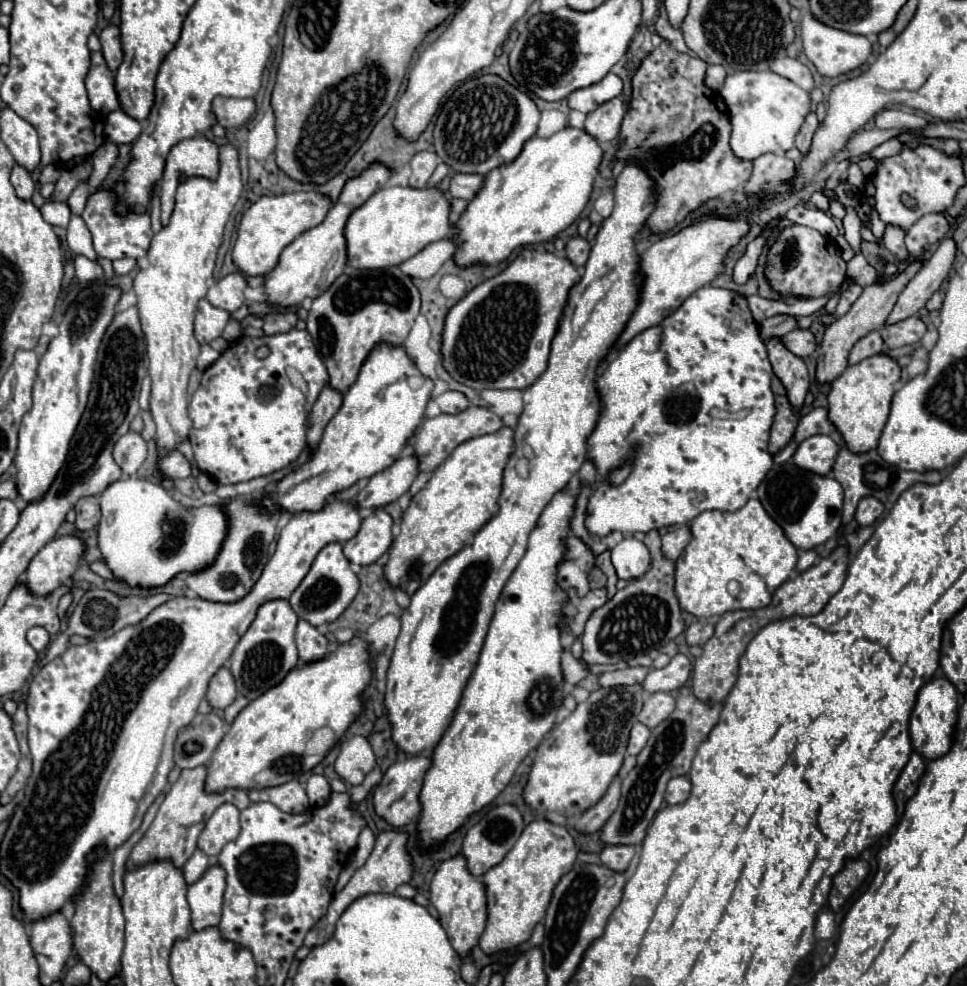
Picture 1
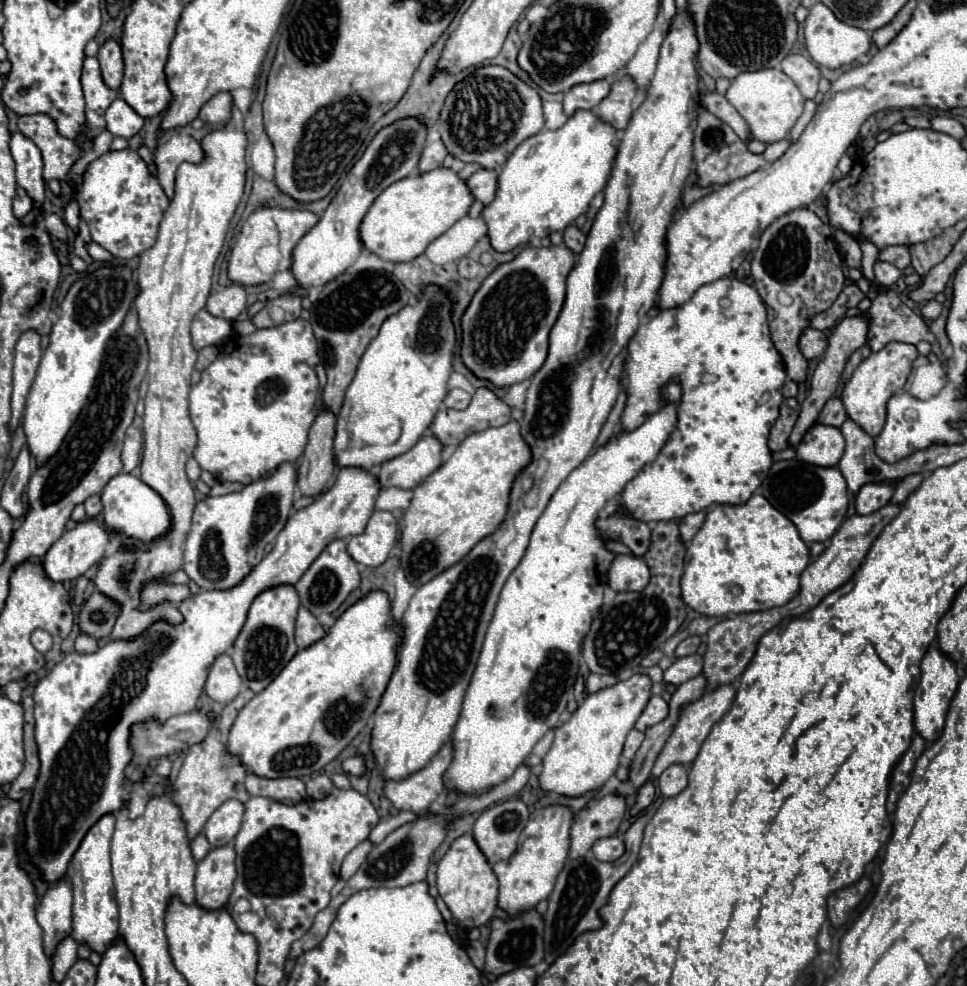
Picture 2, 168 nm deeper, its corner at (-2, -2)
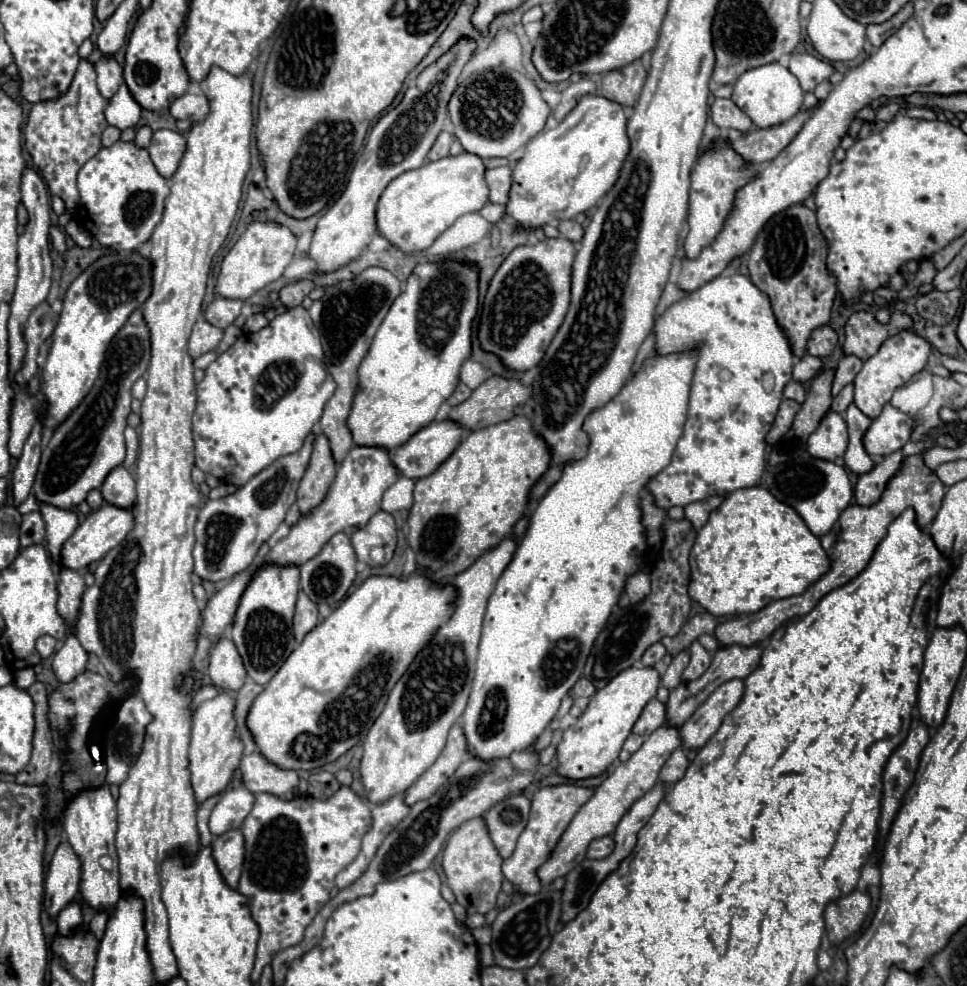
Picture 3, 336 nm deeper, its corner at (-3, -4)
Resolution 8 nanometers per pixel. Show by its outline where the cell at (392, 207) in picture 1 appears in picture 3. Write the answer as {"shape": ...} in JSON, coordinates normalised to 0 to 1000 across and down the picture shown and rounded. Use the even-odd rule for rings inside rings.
{"shape":[[[480,153],[476,157],[463,157],[412,177],[397,192],[391,204],[391,236],[397,236],[405,248],[418,255],[443,253],[451,240],[459,236],[474,220],[496,214],[501,210],[505,204],[505,188],[501,175],[501,163],[494,157]]]}

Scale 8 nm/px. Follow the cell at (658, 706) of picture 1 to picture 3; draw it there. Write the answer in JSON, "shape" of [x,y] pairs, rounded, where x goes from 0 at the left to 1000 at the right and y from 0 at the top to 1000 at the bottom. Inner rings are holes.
{"shape":[[[674,709],[674,711],[670,711],[670,715],[668,715],[666,721],[664,721],[664,725],[662,725],[660,731],[656,733],[654,743],[664,745],[664,747],[670,747],[670,745],[672,745],[674,741],[678,741],[687,731],[689,731],[689,717],[687,717],[680,709]]]}

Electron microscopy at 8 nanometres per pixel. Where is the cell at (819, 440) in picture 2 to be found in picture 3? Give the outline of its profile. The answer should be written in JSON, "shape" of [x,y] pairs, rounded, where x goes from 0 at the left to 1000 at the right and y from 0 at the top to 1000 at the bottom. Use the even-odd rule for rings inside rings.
{"shape":[[[856,417],[846,435],[836,445],[836,459],[854,468],[869,468],[877,453],[875,427],[869,419]]]}

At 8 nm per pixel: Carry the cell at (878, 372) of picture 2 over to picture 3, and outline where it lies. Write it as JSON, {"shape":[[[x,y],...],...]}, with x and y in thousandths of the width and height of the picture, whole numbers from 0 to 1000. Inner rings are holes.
{"shape":[[[935,334],[935,336],[918,342],[918,344],[912,348],[912,352],[908,354],[908,358],[902,360],[902,362],[893,368],[891,376],[883,382],[883,390],[885,390],[883,409],[885,409],[885,413],[887,413],[893,421],[898,421],[900,425],[908,423],[910,417],[912,417],[912,413],[920,407],[922,399],[958,372],[962,358],[964,358],[962,346],[960,346],[958,342],[953,342],[953,340],[949,340],[947,336]]]}

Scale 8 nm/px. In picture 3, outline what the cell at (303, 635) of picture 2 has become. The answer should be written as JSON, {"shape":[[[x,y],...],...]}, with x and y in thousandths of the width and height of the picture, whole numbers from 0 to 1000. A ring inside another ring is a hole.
{"shape":[[[314,599],[308,601],[306,620],[304,620],[304,646],[310,652],[319,640],[323,640],[329,634],[329,618],[327,612],[319,608]]]}

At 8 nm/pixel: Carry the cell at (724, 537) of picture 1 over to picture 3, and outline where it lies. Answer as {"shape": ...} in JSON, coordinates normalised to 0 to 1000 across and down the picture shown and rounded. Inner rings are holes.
{"shape":[[[771,494],[755,500],[749,510],[734,520],[732,530],[722,539],[720,551],[714,559],[714,577],[714,605],[738,626],[749,626],[782,622],[796,610],[831,601],[858,577],[858,565],[821,514],[805,508],[790,494]]]}

